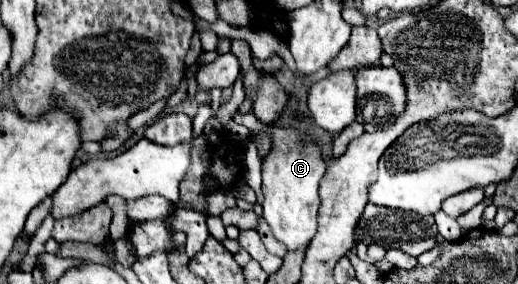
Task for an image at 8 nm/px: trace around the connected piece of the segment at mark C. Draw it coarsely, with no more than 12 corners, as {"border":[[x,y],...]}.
{"border":[[274,129],[262,217],[286,251],[316,235],[318,147]]}

